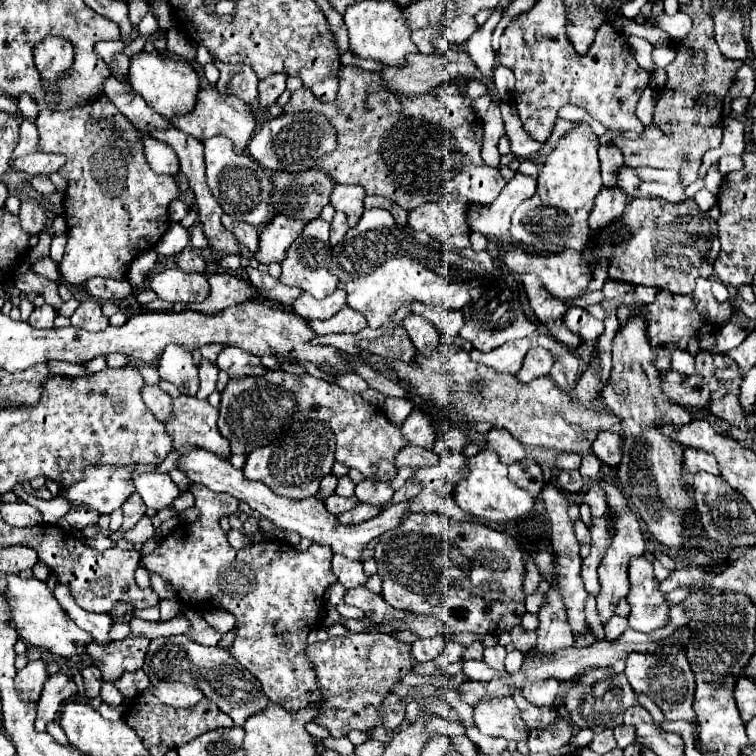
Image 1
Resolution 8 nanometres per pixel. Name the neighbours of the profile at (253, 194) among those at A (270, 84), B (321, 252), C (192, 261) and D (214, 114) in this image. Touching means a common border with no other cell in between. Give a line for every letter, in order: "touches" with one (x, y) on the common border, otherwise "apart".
A: apart
B: apart
C: apart
D: touches (228, 140)

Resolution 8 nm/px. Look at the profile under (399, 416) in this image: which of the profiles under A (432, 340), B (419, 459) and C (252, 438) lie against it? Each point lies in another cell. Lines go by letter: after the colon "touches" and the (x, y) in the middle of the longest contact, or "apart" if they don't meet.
A: apart
B: apart
C: touches (388, 419)

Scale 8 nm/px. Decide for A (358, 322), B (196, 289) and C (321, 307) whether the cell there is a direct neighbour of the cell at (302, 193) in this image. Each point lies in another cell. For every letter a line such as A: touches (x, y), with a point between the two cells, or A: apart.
A: apart
B: apart
C: apart

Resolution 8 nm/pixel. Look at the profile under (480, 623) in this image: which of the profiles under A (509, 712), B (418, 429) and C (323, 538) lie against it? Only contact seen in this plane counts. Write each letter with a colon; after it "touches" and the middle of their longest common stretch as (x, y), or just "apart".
A: apart
B: apart
C: touches (395, 527)

